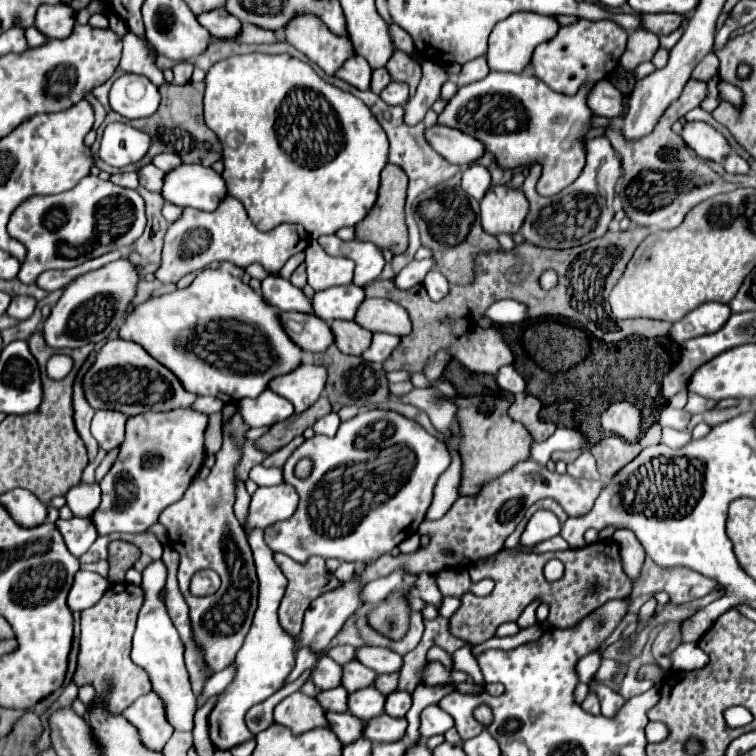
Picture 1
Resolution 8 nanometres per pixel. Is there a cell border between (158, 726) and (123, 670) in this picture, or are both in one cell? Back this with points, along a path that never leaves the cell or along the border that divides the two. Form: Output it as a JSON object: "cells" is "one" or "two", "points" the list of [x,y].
{"cells":"two","points":[[122,714],[135,700],[138,700],[141,696],[149,695],[149,692],[152,691]]}

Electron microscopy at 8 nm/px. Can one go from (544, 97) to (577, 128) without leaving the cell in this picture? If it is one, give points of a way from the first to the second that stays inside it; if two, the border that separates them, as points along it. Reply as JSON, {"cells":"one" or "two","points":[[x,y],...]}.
{"cells":"one","points":[[570,106]]}

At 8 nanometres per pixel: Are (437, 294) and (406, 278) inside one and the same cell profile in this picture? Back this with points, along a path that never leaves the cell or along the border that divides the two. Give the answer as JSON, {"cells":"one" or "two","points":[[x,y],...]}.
{"cells":"two","points":[[423,284],[425,278],[428,277],[429,272],[432,272],[434,271],[434,269],[436,269]]}

